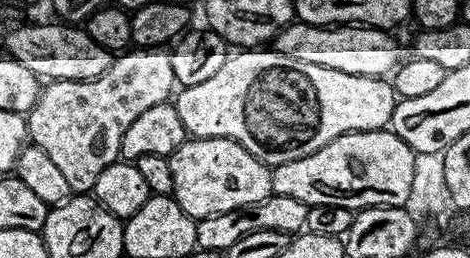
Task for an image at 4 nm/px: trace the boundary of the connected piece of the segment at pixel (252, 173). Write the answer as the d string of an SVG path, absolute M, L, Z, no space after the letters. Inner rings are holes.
M187 138L168 158L172 166L174 201L195 222L212 214L243 208L272 195L271 169L257 160L238 140L228 138Z

